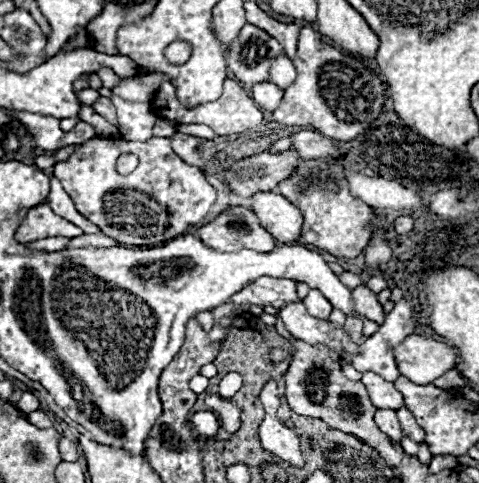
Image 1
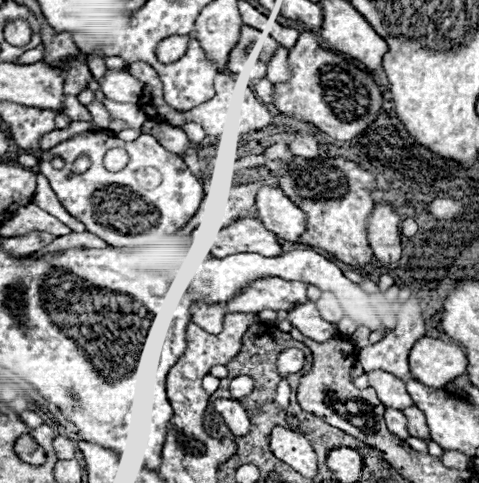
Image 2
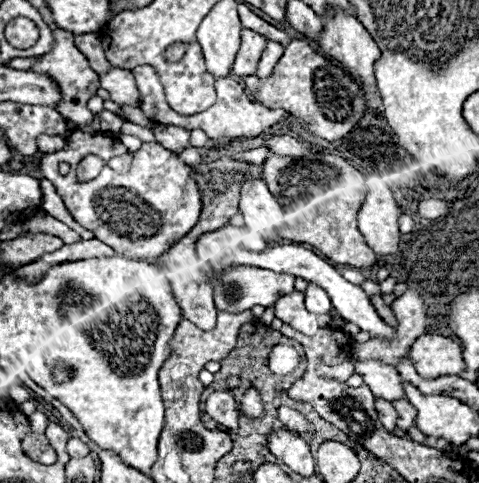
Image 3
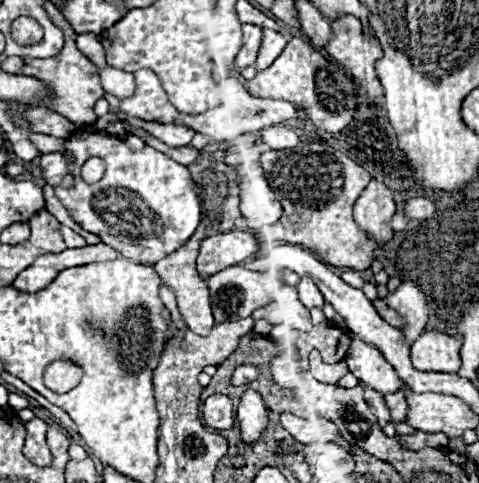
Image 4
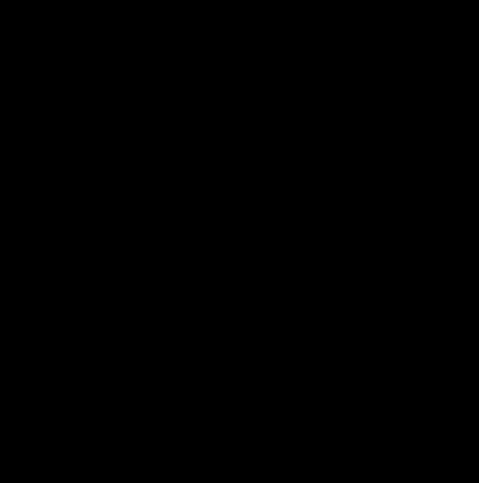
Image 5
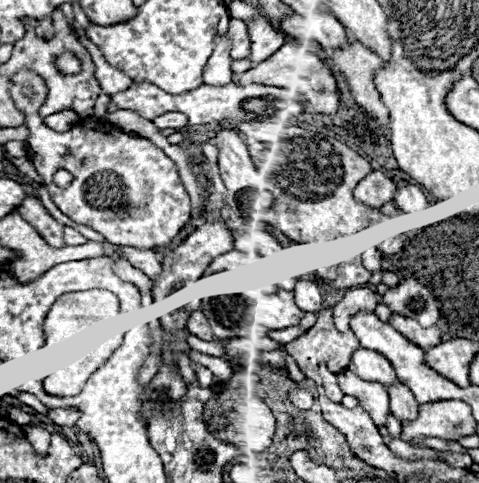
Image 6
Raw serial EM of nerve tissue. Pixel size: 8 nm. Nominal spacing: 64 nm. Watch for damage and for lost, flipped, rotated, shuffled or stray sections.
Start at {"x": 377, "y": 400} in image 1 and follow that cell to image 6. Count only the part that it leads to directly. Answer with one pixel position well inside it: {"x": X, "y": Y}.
{"x": 367, "y": 364}

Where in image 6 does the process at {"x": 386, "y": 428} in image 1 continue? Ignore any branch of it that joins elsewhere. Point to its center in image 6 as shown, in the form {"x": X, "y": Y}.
{"x": 374, "y": 397}

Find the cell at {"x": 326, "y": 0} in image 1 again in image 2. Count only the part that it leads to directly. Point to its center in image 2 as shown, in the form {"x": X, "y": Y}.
{"x": 345, "y": 28}

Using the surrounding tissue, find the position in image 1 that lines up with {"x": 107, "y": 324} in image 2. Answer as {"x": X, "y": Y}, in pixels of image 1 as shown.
{"x": 116, "y": 326}

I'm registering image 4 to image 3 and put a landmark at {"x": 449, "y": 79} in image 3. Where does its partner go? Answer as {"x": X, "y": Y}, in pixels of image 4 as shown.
{"x": 451, "y": 73}

